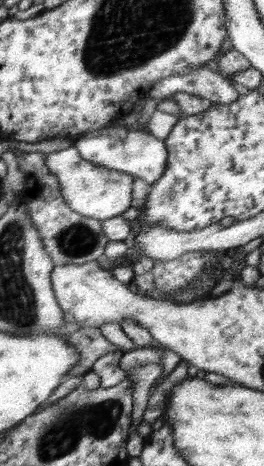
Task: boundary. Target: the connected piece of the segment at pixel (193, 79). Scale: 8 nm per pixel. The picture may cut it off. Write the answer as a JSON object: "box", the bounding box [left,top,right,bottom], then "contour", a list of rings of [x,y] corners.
{"box":[150,65,240,105],"contour":[[[204,65],[184,75],[175,73],[170,77],[165,77],[155,84],[150,95],[152,98],[163,100],[179,91],[205,97],[209,99],[208,101],[220,103],[220,105],[230,105],[238,101],[240,95],[230,81]]]}

